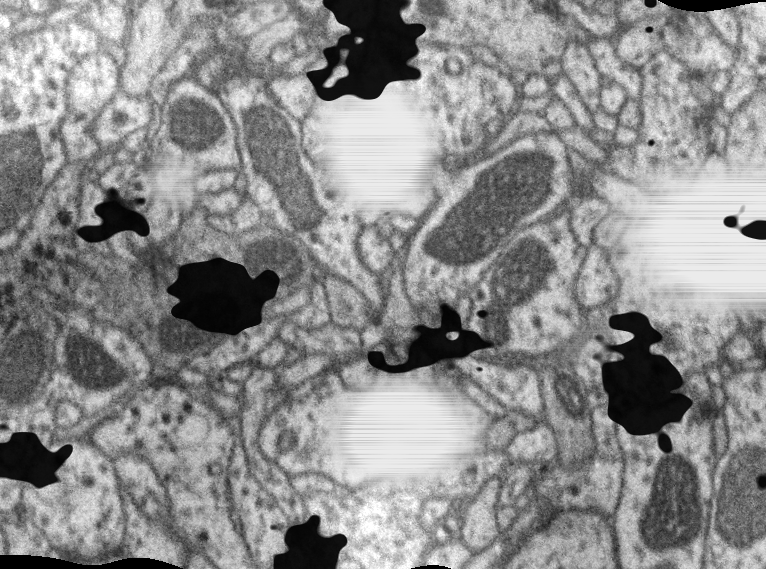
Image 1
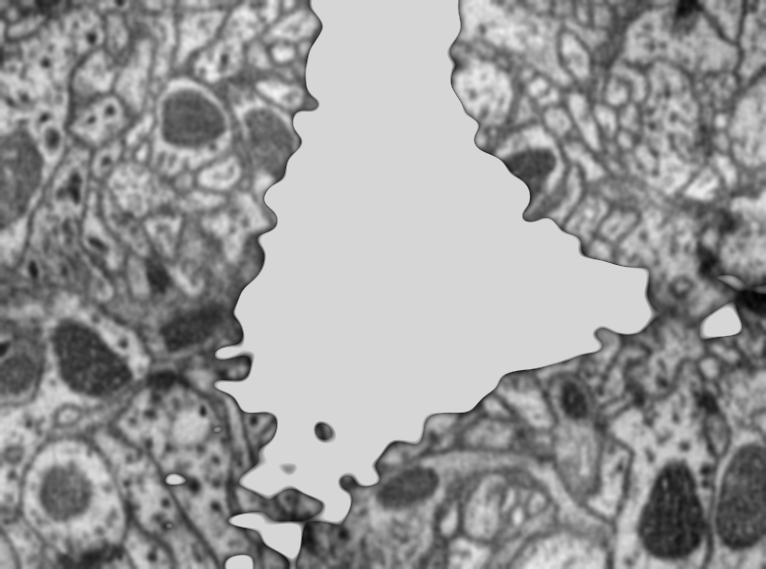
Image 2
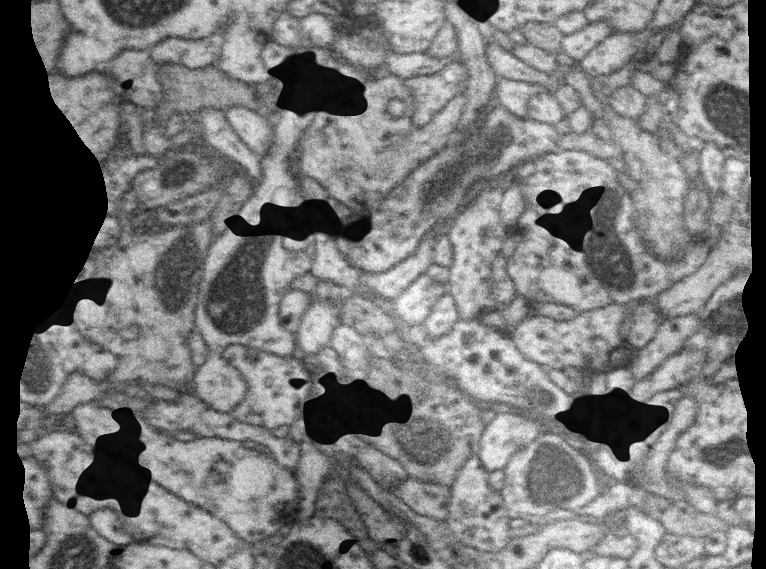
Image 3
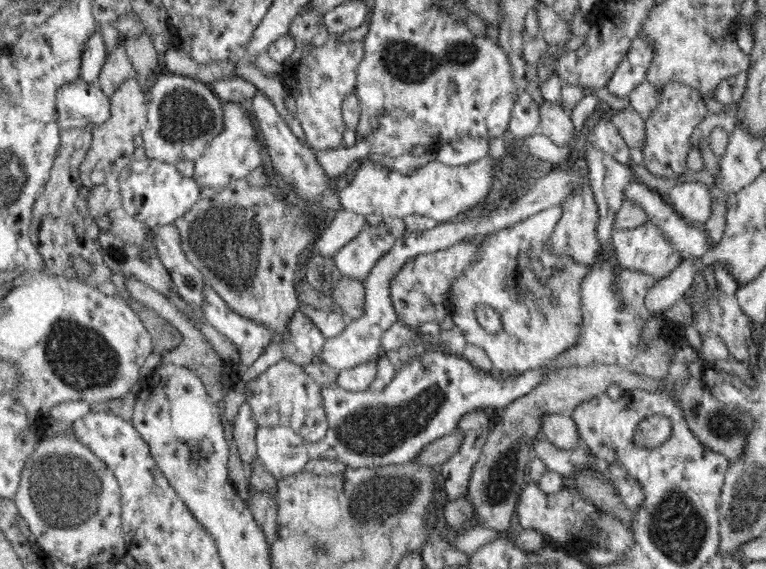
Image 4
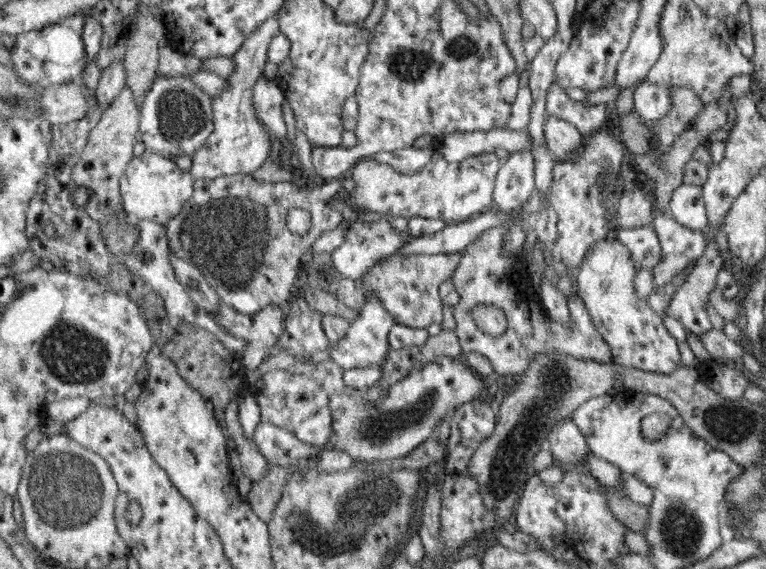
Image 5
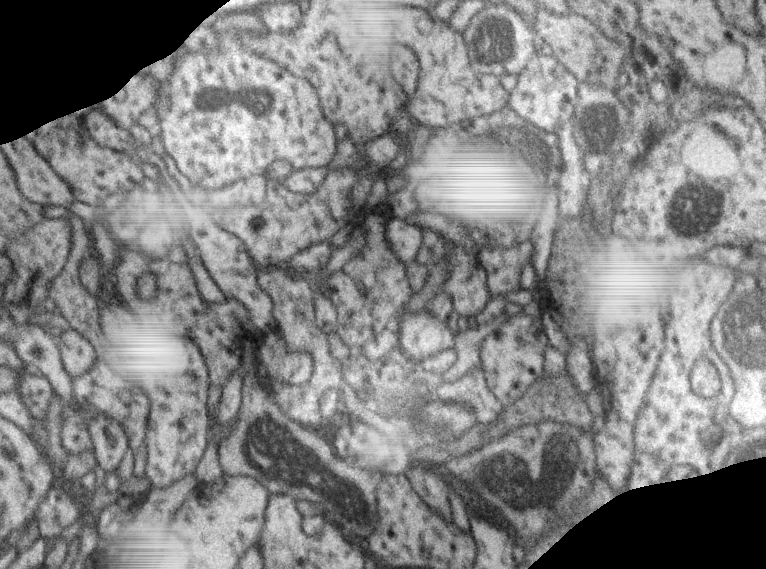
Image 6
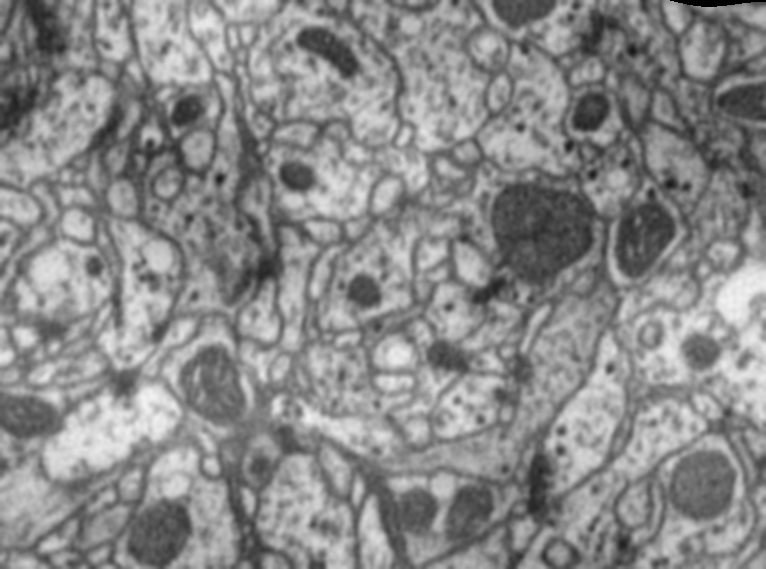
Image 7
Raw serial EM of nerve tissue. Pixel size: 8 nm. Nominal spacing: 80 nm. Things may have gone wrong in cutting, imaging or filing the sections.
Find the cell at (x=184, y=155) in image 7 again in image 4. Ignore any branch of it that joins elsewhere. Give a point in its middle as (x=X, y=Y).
(x=556, y=125)

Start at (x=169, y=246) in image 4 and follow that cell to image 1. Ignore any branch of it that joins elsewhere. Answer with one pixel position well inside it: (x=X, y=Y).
(x=196, y=135)

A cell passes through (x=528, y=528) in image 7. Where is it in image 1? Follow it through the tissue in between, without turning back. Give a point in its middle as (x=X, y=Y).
(x=189, y=446)

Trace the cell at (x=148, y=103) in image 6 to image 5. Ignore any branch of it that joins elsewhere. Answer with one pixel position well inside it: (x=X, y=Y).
(x=533, y=9)

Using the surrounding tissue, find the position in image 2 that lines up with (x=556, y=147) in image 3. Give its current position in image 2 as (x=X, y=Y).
(x=517, y=110)

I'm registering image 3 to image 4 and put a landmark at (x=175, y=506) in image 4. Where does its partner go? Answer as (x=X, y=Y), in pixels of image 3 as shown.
(x=164, y=495)

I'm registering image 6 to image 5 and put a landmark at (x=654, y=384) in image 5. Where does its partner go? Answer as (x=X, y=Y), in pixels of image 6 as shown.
(x=181, y=492)

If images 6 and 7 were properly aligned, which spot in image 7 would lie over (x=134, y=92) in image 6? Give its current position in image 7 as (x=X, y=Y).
(x=242, y=3)

